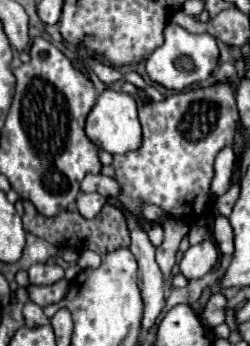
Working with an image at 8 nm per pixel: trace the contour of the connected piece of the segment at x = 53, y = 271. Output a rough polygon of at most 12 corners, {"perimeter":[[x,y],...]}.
{"perimeter":[[34,264],[30,284],[50,286],[64,278],[58,264]]}

